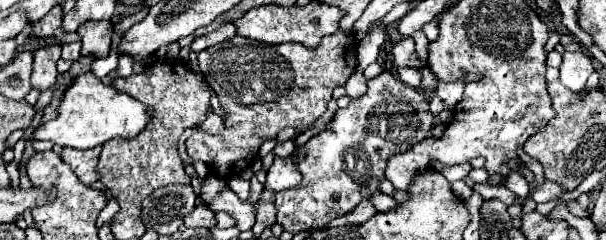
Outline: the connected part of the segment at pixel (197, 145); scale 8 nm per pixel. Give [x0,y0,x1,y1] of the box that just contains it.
[186,32,356,180]

